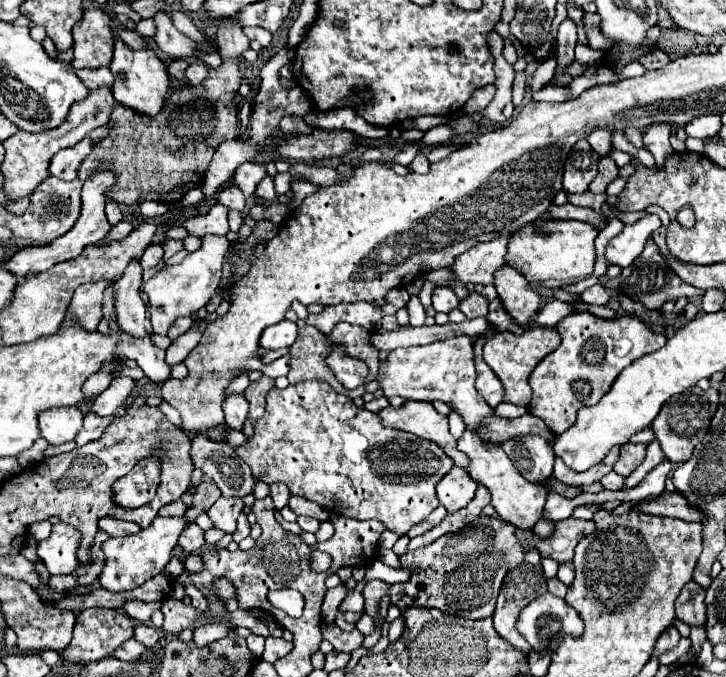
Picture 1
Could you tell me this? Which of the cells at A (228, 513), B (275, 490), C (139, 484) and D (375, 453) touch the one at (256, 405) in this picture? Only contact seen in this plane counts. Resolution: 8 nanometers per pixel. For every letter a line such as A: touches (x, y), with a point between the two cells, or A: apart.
A: apart
B: apart
C: apart
D: touches (265, 405)

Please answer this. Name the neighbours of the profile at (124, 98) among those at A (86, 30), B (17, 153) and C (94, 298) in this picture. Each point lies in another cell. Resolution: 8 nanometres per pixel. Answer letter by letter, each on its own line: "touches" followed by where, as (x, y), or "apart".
A: touches (113, 50)
B: touches (112, 96)
C: apart

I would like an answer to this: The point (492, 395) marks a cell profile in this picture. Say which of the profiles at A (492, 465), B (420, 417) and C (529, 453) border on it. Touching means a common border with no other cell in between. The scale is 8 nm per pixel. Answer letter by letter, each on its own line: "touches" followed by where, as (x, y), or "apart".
A: apart
B: apart
C: apart

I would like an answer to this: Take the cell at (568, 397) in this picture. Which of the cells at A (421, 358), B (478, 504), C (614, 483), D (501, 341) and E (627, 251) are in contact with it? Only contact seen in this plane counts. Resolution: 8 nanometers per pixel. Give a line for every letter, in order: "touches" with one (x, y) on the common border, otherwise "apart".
A: touches (543, 422)
B: apart
C: apart
D: touches (540, 361)
E: apart

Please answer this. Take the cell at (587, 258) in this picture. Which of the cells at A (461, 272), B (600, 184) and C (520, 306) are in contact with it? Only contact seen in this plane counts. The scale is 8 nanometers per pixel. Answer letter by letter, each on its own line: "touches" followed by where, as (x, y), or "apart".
A: touches (506, 251)
B: apart
C: touches (522, 275)

